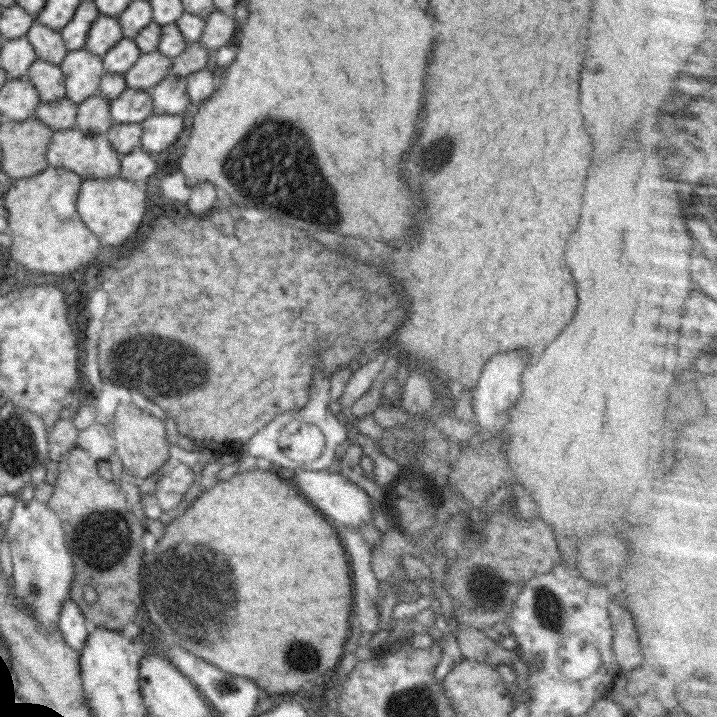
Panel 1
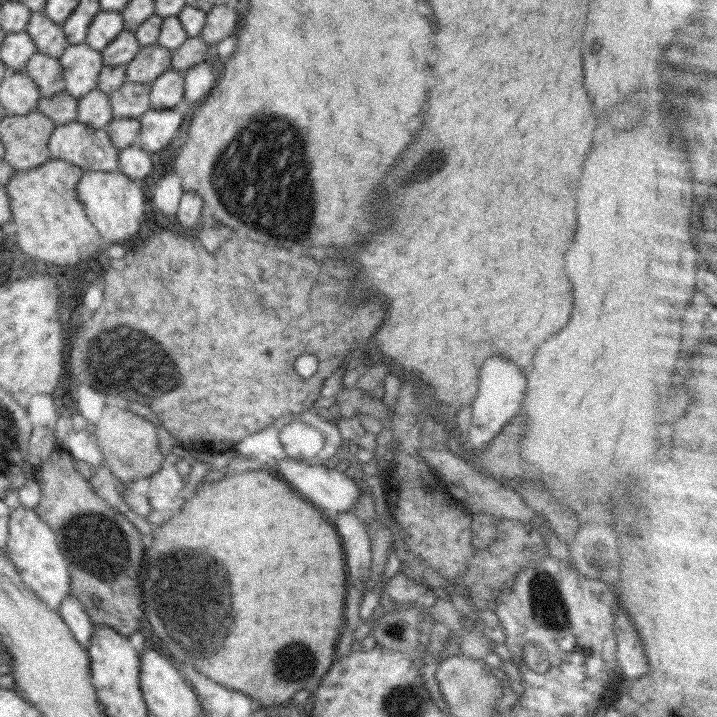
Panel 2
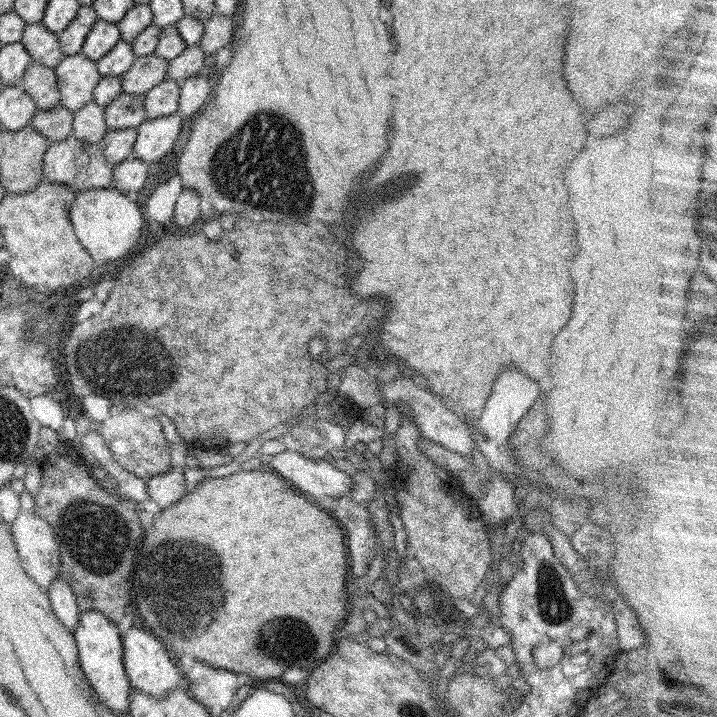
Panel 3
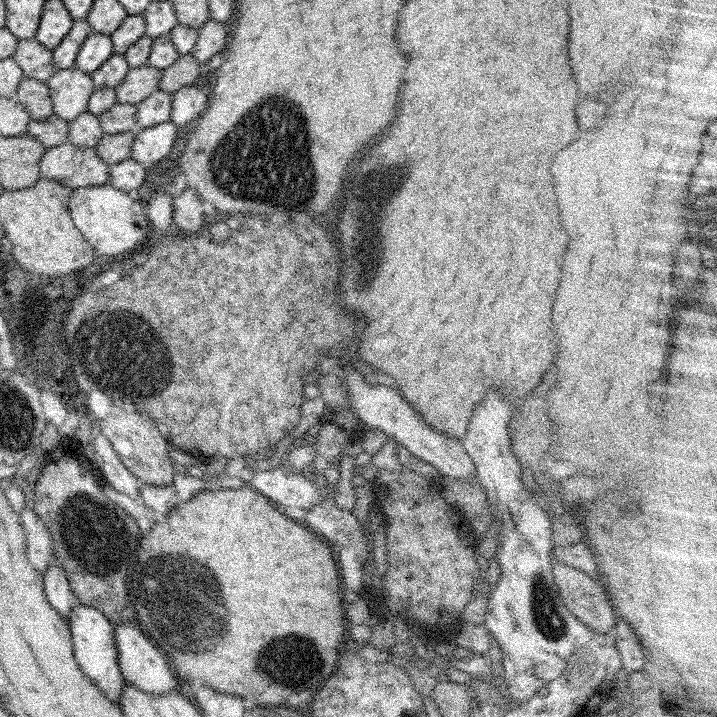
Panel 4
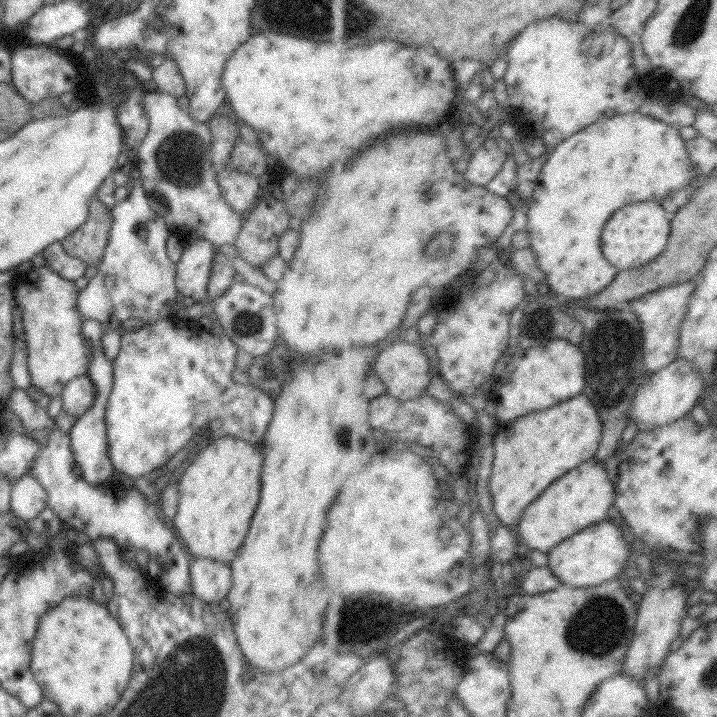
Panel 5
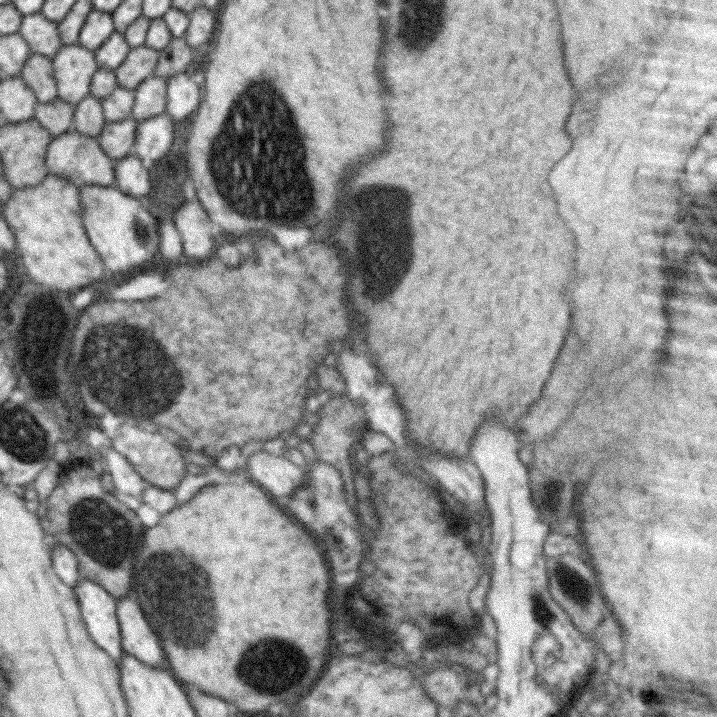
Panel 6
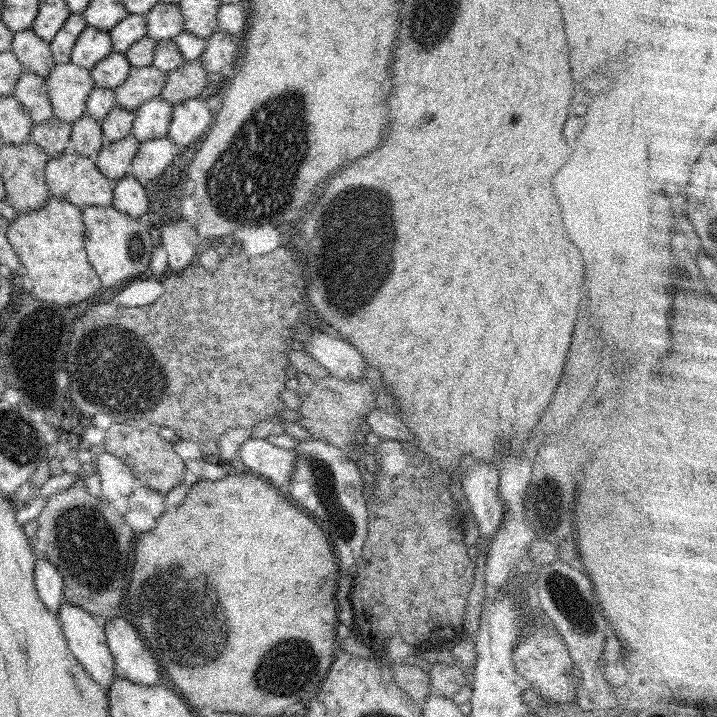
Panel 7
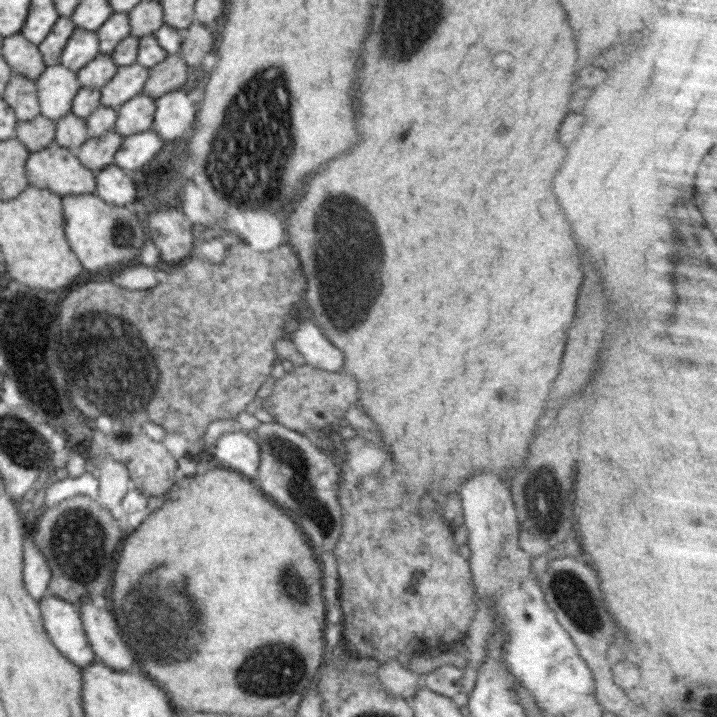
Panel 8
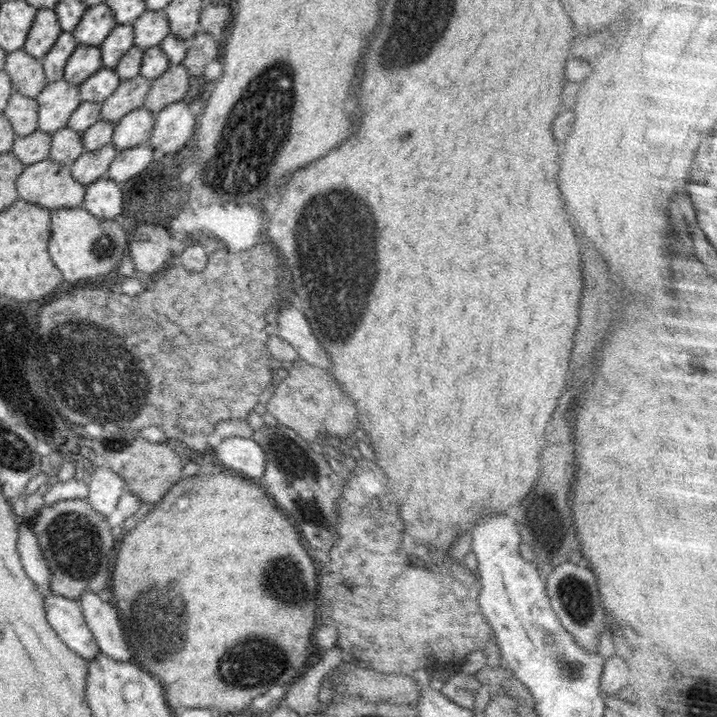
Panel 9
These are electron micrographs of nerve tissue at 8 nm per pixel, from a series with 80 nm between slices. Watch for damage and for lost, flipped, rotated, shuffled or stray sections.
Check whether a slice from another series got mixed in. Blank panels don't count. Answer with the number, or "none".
5

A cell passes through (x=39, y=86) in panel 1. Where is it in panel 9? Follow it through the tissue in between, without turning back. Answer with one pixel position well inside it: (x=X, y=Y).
(x=22, y=110)

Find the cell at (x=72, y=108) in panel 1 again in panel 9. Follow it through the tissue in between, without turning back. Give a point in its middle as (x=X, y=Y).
(x=33, y=149)

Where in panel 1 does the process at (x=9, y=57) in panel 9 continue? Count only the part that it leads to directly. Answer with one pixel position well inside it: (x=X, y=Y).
(x=48, y=44)

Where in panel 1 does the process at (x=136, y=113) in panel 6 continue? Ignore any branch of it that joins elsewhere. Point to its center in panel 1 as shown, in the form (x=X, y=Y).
(x=170, y=97)

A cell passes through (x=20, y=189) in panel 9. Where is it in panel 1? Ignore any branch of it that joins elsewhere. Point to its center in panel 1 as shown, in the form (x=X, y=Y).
(x=92, y=156)

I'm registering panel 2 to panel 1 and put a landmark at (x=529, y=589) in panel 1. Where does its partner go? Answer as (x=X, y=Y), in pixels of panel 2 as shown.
(x=529, y=583)

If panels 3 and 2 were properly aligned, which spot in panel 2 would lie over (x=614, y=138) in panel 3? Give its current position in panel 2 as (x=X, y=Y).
(x=617, y=129)

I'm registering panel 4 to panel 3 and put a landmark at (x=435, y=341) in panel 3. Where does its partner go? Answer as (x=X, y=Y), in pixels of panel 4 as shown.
(x=421, y=349)

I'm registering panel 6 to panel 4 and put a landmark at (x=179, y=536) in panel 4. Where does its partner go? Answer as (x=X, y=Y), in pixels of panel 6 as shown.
(x=184, y=531)

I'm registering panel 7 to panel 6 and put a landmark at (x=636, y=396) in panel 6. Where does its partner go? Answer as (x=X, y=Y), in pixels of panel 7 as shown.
(x=631, y=414)

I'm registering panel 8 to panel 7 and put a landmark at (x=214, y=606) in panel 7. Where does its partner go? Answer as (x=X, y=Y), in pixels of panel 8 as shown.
(x=200, y=603)

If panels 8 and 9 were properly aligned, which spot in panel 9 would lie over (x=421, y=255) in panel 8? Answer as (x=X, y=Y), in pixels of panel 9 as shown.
(x=425, y=235)

